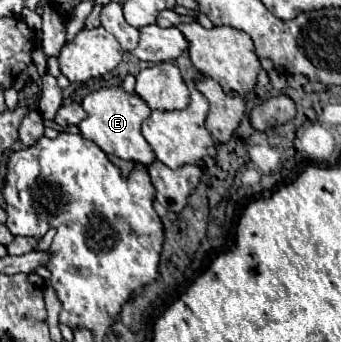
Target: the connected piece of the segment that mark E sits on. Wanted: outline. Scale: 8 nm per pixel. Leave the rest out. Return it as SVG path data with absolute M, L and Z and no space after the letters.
M120 85L114 87L102 87L90 95L84 97L82 109L86 111L86 119L78 125L84 139L94 141L100 145L108 155L116 155L120 159L128 161L140 161L144 165L150 165L154 161L154 151L148 145L148 141L140 133L142 121L150 115L150 107L138 97L126 93Z

